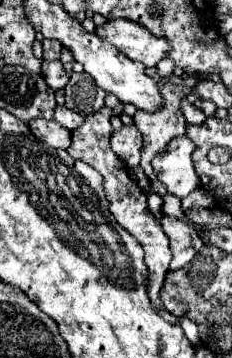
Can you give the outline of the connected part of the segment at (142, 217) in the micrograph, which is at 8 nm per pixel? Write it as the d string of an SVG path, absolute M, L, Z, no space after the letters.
M101 107L99 111L91 113L85 117L85 123L75 129L71 133L71 147L67 149L69 155L73 155L75 159L81 159L85 163L89 163L93 169L97 169L101 175L103 175L103 187L105 187L105 193L107 193L107 199L111 203L111 213L115 217L115 221L127 229L131 235L137 237L137 241L143 245L145 249L145 263L147 263L147 269L149 269L149 285L147 285L147 293L149 293L149 299L151 303L163 311L163 303L159 299L159 291L163 287L163 279L165 279L165 273L169 269L169 261L171 261L171 249L169 249L169 239L165 235L165 231L161 229L161 223L149 213L149 207L147 207L147 195L137 187L137 183L131 179L129 175L129 169L121 163L121 159L111 151L111 145L109 145L109 139L113 135L113 127L109 123L113 111L109 107Z

